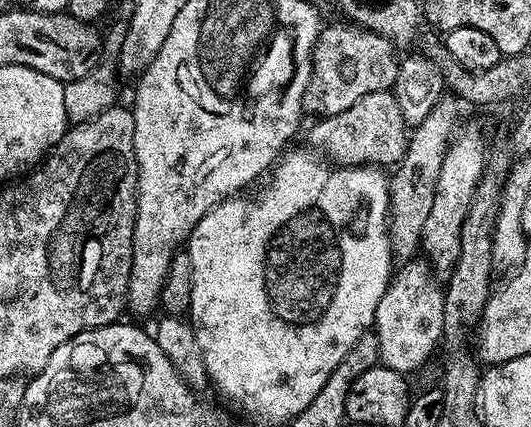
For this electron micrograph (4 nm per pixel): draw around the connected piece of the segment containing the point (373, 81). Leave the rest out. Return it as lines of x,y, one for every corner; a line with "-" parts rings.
342,23
324,27
315,43
313,71
303,107
308,113
316,112
314,115
319,118
341,114
341,110
349,110
353,102
365,98
365,94
394,89
397,82
401,56
395,45
367,28

